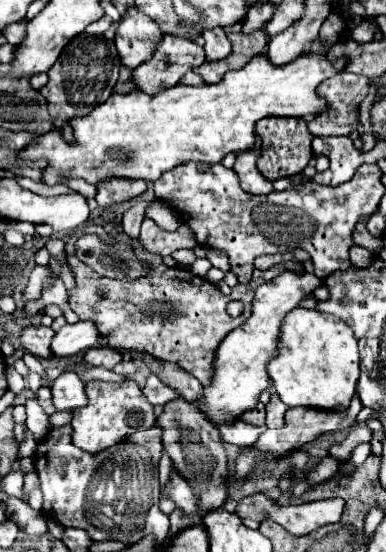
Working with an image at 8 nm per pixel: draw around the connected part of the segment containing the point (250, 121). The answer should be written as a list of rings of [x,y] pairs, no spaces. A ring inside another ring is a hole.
[[[304,52],[302,56],[298,56],[294,62],[290,62],[290,64],[284,64],[284,66],[274,66],[274,64],[270,64],[268,62],[268,58],[266,58],[266,54],[258,54],[258,56],[254,56],[242,70],[230,70],[230,72],[226,72],[226,76],[218,82],[218,84],[202,84],[202,86],[184,86],[184,84],[178,84],[178,86],[172,86],[172,88],[166,88],[166,90],[162,90],[160,94],[156,94],[156,96],[148,96],[148,94],[144,94],[144,92],[138,92],[138,90],[132,90],[132,92],[128,92],[128,94],[112,94],[104,104],[100,104],[98,108],[94,108],[94,112],[90,112],[88,116],[74,116],[74,120],[70,120],[70,126],[72,126],[72,130],[74,130],[74,144],[68,144],[66,140],[62,140],[62,132],[58,132],[58,128],[52,128],[50,132],[46,132],[46,134],[42,134],[42,136],[38,136],[38,140],[34,142],[34,144],[28,144],[22,152],[20,152],[20,158],[22,160],[38,160],[38,158],[42,158],[42,160],[46,160],[48,164],[46,164],[46,168],[42,170],[42,182],[44,184],[48,184],[48,186],[54,186],[54,184],[58,184],[58,182],[64,182],[64,180],[72,180],[72,178],[84,178],[86,182],[90,182],[90,184],[94,184],[94,186],[98,186],[102,180],[110,180],[110,178],[126,178],[126,180],[146,180],[146,182],[154,182],[154,180],[158,180],[166,170],[172,170],[176,164],[180,164],[180,162],[208,162],[208,164],[216,164],[216,162],[220,162],[228,152],[244,152],[244,150],[250,150],[252,146],[254,146],[254,138],[256,138],[256,132],[254,132],[254,128],[256,128],[256,122],[260,120],[260,118],[264,118],[264,116],[308,116],[308,114],[318,114],[318,112],[324,112],[326,110],[326,102],[316,94],[316,86],[322,82],[322,80],[326,80],[326,78],[330,78],[330,76],[334,76],[336,72],[340,72],[342,68],[344,68],[344,64],[346,64],[346,60],[344,58],[340,58],[340,60],[336,60],[334,64],[332,62],[328,62],[326,60],[326,52]]]

